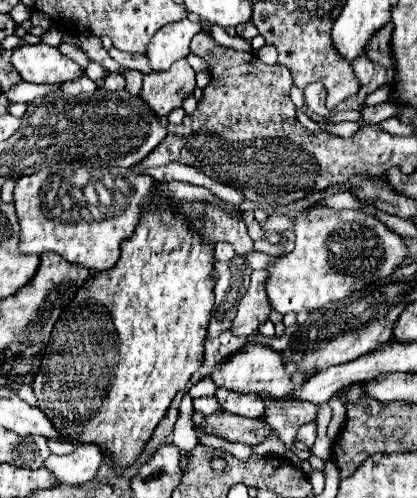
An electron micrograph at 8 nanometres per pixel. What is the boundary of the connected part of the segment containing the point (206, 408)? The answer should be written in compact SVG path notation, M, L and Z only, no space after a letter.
M208 396L208 398L194 398L194 412L204 414L204 416L210 416L212 412L218 412L216 398L214 398L214 396Z

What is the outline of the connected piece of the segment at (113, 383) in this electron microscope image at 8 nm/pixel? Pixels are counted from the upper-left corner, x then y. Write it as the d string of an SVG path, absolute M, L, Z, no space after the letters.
M156 198L150 204L146 204L142 208L140 214L140 222L134 230L134 234L130 238L126 238L120 244L120 260L118 264L102 274L90 274L86 278L86 282L80 286L80 290L76 292L76 296L72 298L72 302L64 308L64 312L60 314L60 318L54 324L50 342L46 346L46 356L44 356L44 364L36 376L36 380L32 382L34 394L38 398L36 406L52 420L52 424L56 424L56 428L60 428L60 432L64 432L64 436L68 436L68 442L80 442L80 444L104 444L104 450L114 458L116 462L116 472L120 472L120 468L124 468L124 464L134 464L142 452L142 448L146 446L148 438L152 436L154 428L158 426L158 422L164 418L172 398L186 388L188 380L192 378L192 374L202 366L202 354L204 354L204 340L206 340L206 330L208 330L208 322L212 318L212 308L214 308L214 246L206 244L204 236L200 236L200 230L196 230L184 216L180 204L176 204L170 198Z

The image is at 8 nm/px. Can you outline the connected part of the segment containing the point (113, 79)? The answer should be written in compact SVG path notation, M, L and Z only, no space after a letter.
M110 74L106 80L104 80L104 90L114 90L114 92L118 92L118 90L124 90L124 86L126 86L126 82L124 82L124 78L120 76L120 74Z

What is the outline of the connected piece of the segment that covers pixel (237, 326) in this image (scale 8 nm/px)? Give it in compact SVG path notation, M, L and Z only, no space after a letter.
M266 270L252 272L250 288L240 300L236 318L232 320L230 326L230 332L234 336L252 336L258 330L258 326L262 326L268 320L270 304L264 292L264 280L266 280Z

